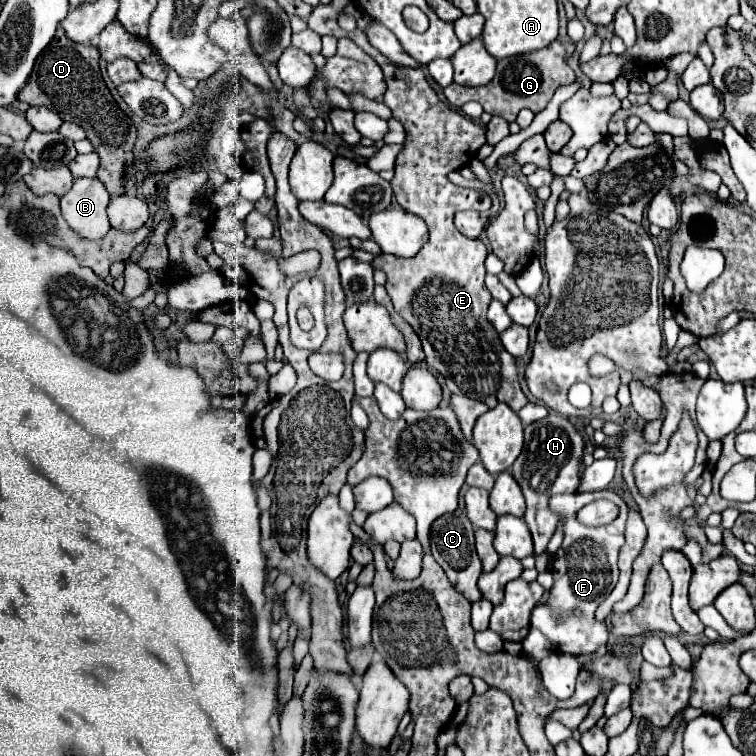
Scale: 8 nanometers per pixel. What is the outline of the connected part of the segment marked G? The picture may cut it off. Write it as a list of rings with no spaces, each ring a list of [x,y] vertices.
[[[556,39],[544,49],[500,59],[498,69],[496,69],[496,77],[488,85],[484,85],[484,87],[464,87],[464,85],[458,85],[458,83],[450,83],[444,89],[444,95],[446,95],[448,103],[456,109],[460,109],[468,101],[478,101],[478,103],[482,103],[486,113],[500,115],[508,123],[514,123],[520,109],[528,107],[534,113],[542,111],[548,105],[548,101],[552,99],[554,91],[560,85],[568,85],[572,81],[576,81],[576,75],[568,67],[568,55],[566,55],[564,45]]]

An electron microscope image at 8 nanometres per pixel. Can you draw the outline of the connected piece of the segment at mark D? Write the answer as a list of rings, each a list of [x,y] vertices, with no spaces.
[[[58,27],[52,43],[36,59],[34,71],[26,87],[18,93],[18,99],[26,101],[28,105],[44,105],[56,111],[64,121],[74,121],[76,125],[80,125],[88,133],[94,151],[100,155],[100,181],[104,181],[112,195],[120,195],[126,191],[126,155],[134,149],[136,127],[110,95],[100,75],[98,59],[100,55],[96,47],[74,43],[66,37],[64,29]]]

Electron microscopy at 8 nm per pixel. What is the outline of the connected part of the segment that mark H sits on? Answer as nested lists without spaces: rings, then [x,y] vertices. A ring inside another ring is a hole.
[[[554,411],[548,413],[548,417],[526,425],[524,427],[524,449],[518,455],[518,459],[512,465],[512,475],[522,487],[522,493],[526,497],[526,515],[524,521],[530,527],[532,539],[534,539],[534,553],[542,553],[556,531],[560,523],[560,515],[556,515],[548,507],[548,499],[556,493],[576,493],[580,485],[582,475],[582,455],[584,455],[584,437],[574,427],[574,423],[564,417],[556,415]]]

